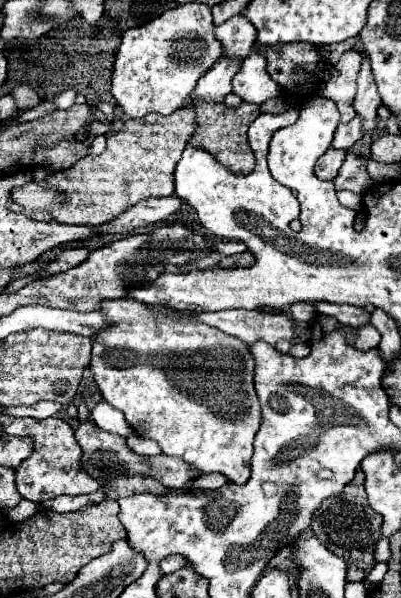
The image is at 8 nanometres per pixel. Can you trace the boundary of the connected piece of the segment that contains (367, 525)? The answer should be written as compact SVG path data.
M358 469L354 479L344 487L344 491L336 497L328 497L320 509L316 511L312 519L312 531L314 535L326 545L328 551L336 553L342 557L348 565L348 581L364 581L372 567L376 565L374 561L374 549L378 539L382 537L380 533L382 517L368 505L366 491L364 491L364 473Z

